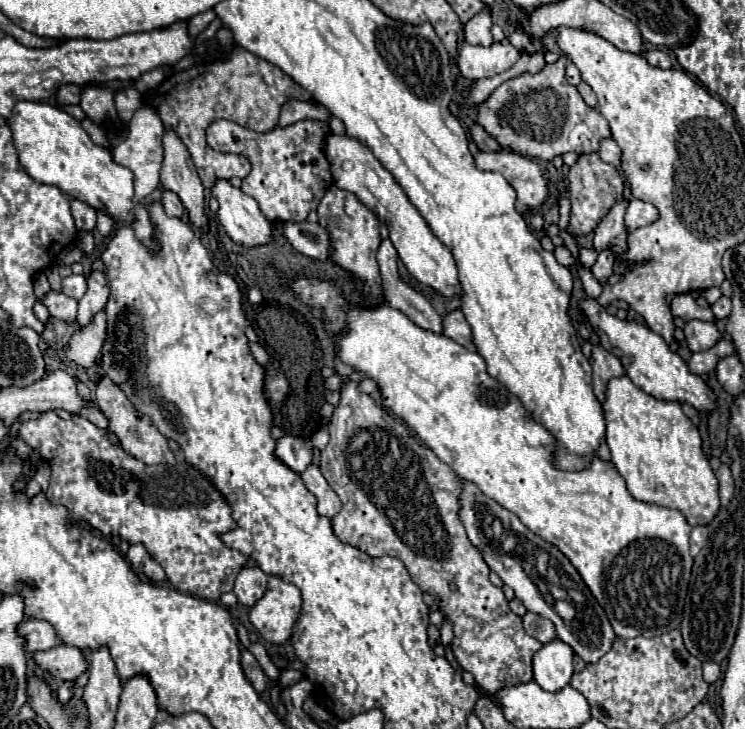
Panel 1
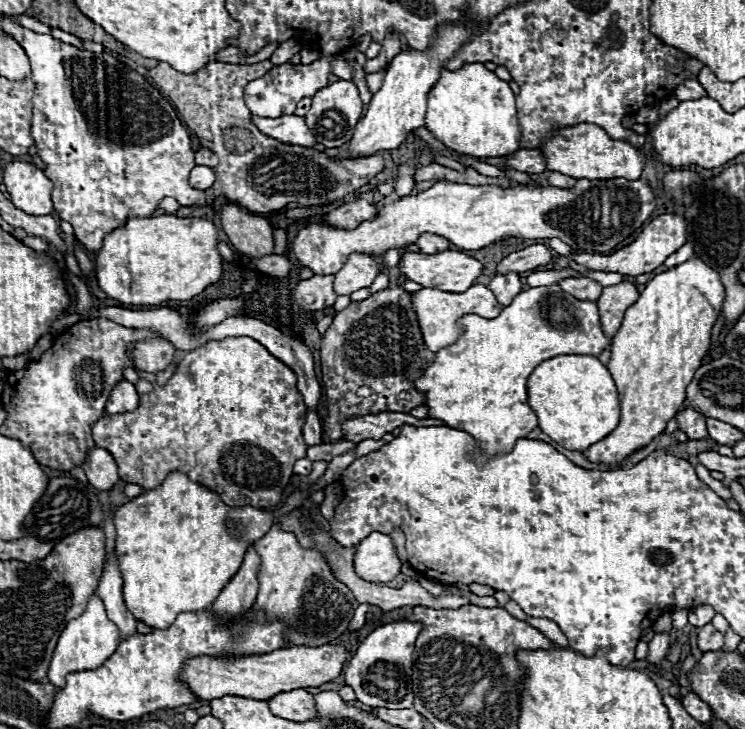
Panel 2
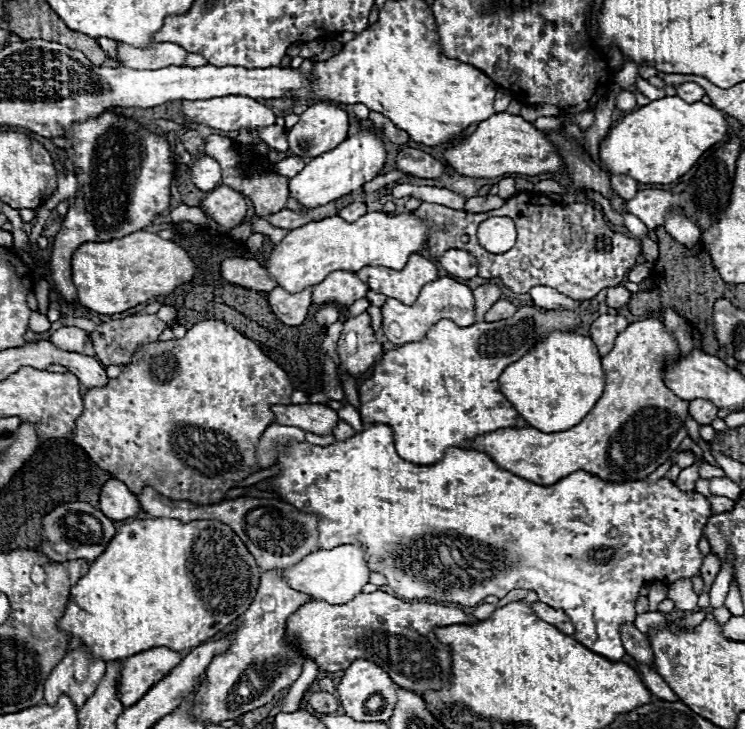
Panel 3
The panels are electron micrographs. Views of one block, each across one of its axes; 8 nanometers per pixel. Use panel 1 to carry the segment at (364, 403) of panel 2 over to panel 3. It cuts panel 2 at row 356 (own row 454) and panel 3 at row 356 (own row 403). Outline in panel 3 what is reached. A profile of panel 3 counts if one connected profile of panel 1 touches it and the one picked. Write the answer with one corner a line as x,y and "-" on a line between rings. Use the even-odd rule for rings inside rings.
366,312
344,322
338,340
338,356
344,370
348,370
354,378
358,378
360,374
372,368
372,364
380,354
382,346
372,334
370,318

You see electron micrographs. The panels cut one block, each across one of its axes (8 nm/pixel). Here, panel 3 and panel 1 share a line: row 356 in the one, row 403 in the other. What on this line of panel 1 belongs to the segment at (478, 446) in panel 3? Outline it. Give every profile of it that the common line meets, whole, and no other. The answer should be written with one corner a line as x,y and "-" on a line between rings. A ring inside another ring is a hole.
626,374
608,382
602,406
612,464
624,478
628,492
640,502
684,512
690,526
712,522
720,508
718,480
702,452
700,432
684,416
682,406
646,394

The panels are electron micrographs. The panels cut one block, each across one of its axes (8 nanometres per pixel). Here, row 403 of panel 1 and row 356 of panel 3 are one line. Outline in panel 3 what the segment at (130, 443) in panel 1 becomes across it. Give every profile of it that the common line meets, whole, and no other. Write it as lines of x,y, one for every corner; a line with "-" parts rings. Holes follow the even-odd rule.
138,312
130,318
122,318
122,320
112,320
112,322
104,322
100,326
96,326
94,332
90,332
90,340
92,340
92,346
94,346
94,352
96,352
96,358
104,364
104,366
110,366
110,364
116,364
116,366
126,366
132,358
132,354
146,346
146,344
152,344
152,342
158,342
162,330
166,328
166,324
162,320
156,318
156,314
144,314
144,312

